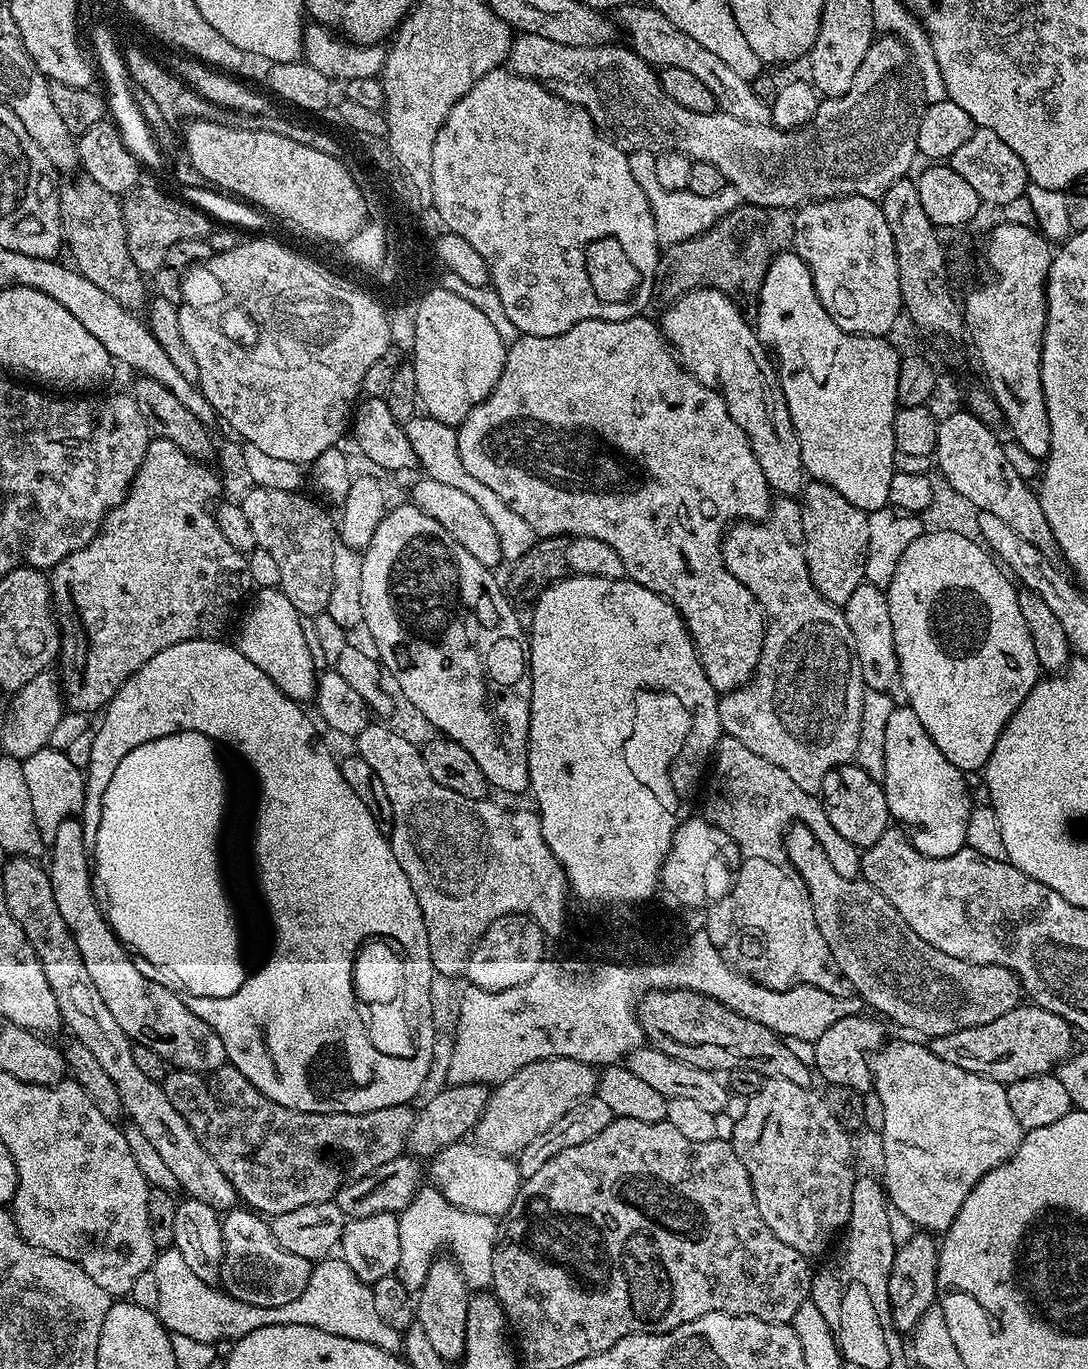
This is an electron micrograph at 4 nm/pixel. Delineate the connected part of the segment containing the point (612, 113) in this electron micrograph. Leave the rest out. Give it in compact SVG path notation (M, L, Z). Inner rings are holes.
M520 34L512 41L512 51L508 53L506 61L507 67L511 71L517 72L522 78L527 80L536 80L546 90L553 92L555 96L560 96L566 102L578 105L582 110L586 110L586 114L590 114L592 123L600 129L601 133L607 134L612 143L616 144L624 152L681 152L686 154L688 159L701 160L702 162L710 162L714 166L718 166L718 170L722 170L722 178L731 187L736 189L740 195L741 201L757 204L763 208L786 208L796 210L801 205L813 203L817 200L837 200L843 196L861 196L862 198L870 198L879 202L886 194L886 190L890 190L896 184L897 180L903 180L909 175L908 171L912 168L912 159L917 159L917 150L912 146L912 140L918 142L918 126L920 125L920 117L918 115L918 107L912 100L908 100L912 95L917 95L918 84L915 79L908 77L908 68L910 72L910 53L908 47L896 36L880 34L875 37L870 46L870 50L866 50L866 58L862 58L862 66L858 66L858 74L854 74L854 82L850 86L850 90L841 96L833 96L831 98L821 99L818 110L812 114L812 119L807 124L800 125L795 130L785 130L778 128L772 124L766 126L750 126L746 122L738 122L738 118L730 118L730 114L722 111L714 111L712 113L699 113L695 110L688 110L684 106L680 106L669 98L660 85L660 77L657 69L653 65L647 64L637 52L633 52L627 46L616 48L615 43L604 45L602 48L583 48L582 46L566 46L562 42L550 42L550 38L542 38L538 34Z

